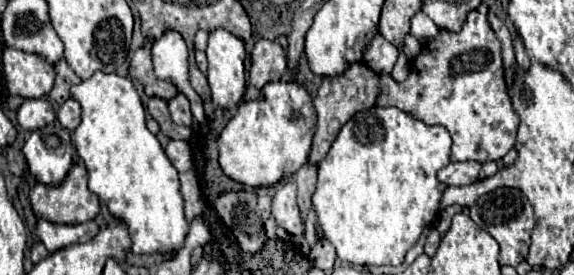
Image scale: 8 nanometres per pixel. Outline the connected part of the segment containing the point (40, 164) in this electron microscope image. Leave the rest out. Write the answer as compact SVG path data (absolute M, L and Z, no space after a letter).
M34 130L28 134L26 144L22 148L30 172L36 176L38 182L42 184L60 184L64 176L68 174L72 166L72 156L74 156L74 146L70 140L70 134L66 132L66 158L64 158L64 146L50 146L46 142L46 136L42 130Z

